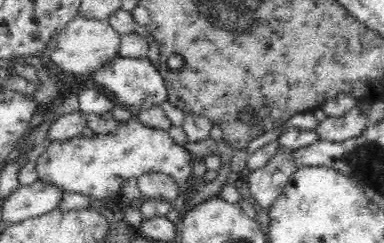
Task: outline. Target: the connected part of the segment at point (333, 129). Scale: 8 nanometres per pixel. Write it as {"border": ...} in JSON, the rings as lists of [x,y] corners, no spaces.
{"border":[[[355,107],[338,118],[320,115],[315,131],[322,140],[341,141],[354,135],[358,136],[366,127],[366,123],[366,115]]]}

